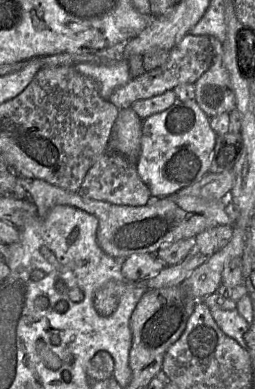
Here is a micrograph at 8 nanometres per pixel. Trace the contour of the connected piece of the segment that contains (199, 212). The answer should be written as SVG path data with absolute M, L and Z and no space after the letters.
M21 177L28 198L37 208L37 216L45 217L57 205L81 209L98 219L97 243L108 255L127 258L133 254L155 254L160 248L173 242L195 237L202 231L219 225L232 225L225 210L226 200L206 200L191 195L173 194L153 198L144 206L116 205L92 200L40 179Z

